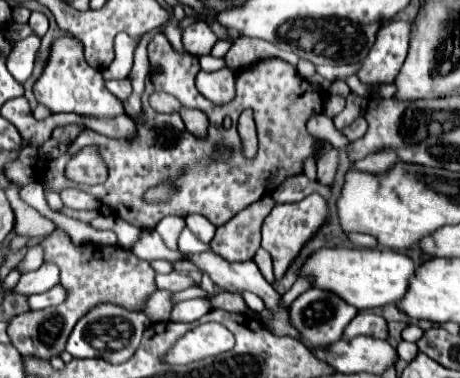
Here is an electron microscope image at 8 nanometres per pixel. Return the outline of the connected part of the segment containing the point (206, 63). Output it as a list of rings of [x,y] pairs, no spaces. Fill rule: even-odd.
[[[201,56],[201,58],[199,58],[199,62],[201,62],[201,68],[203,68],[203,70],[221,70],[221,68],[227,68],[227,62],[225,62],[225,58]]]

